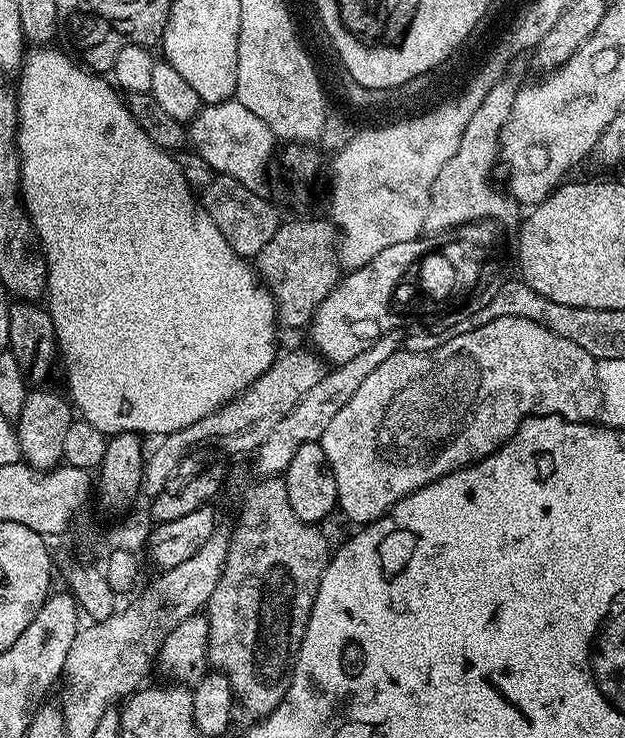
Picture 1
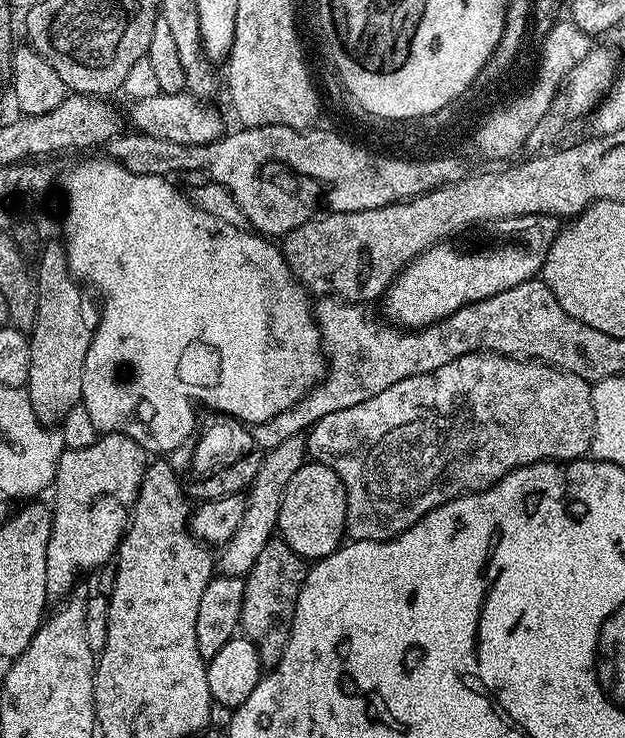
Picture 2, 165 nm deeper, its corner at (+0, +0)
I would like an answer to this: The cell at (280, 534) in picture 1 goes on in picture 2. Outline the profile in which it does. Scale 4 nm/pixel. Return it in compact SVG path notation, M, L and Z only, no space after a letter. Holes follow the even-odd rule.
M273 538L268 541L254 566L244 580L244 601L240 615L239 631L254 646L260 655L260 663L264 666L275 666L286 650L286 642L290 638L292 623L296 617L298 594L304 585L306 561L283 539Z

